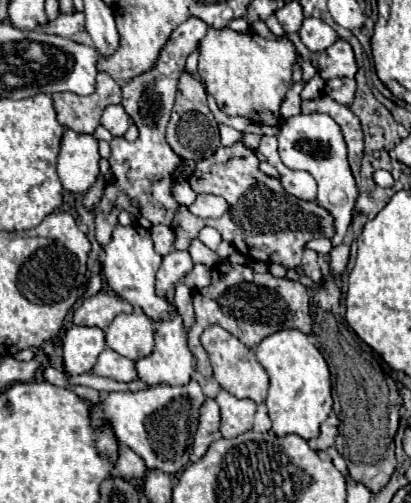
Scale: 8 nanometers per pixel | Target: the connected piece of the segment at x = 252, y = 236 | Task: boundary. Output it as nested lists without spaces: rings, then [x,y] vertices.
[[[236,142],[230,148],[218,148],[212,158],[200,160],[196,164],[194,174],[188,178],[192,188],[196,188],[198,194],[222,196],[228,202],[228,210],[216,220],[212,218],[202,220],[198,216],[192,216],[188,208],[182,206],[180,212],[176,214],[176,220],[172,222],[176,234],[174,246],[180,250],[188,250],[190,240],[196,238],[204,226],[212,226],[218,228],[222,240],[234,244],[238,252],[242,252],[252,260],[264,260],[266,264],[282,264],[286,268],[298,268],[308,240],[312,240],[314,236],[318,238],[320,234],[328,238],[334,236],[332,216],[328,216],[324,208],[320,208],[316,202],[296,200],[294,196],[286,194],[280,180],[266,176],[258,166],[260,160],[256,152],[244,146],[242,142]]]

